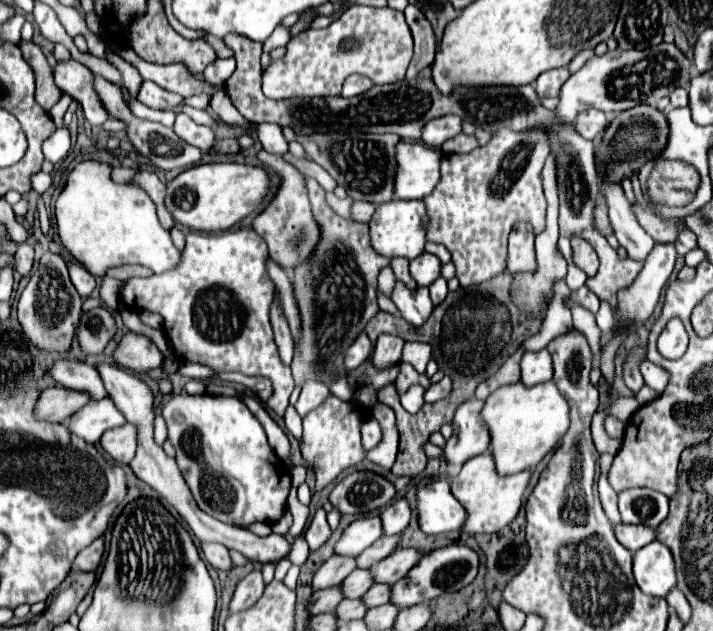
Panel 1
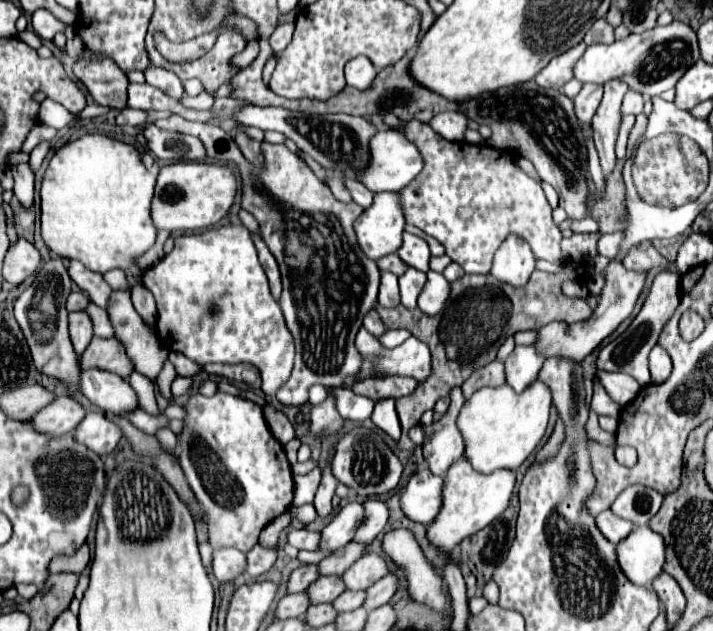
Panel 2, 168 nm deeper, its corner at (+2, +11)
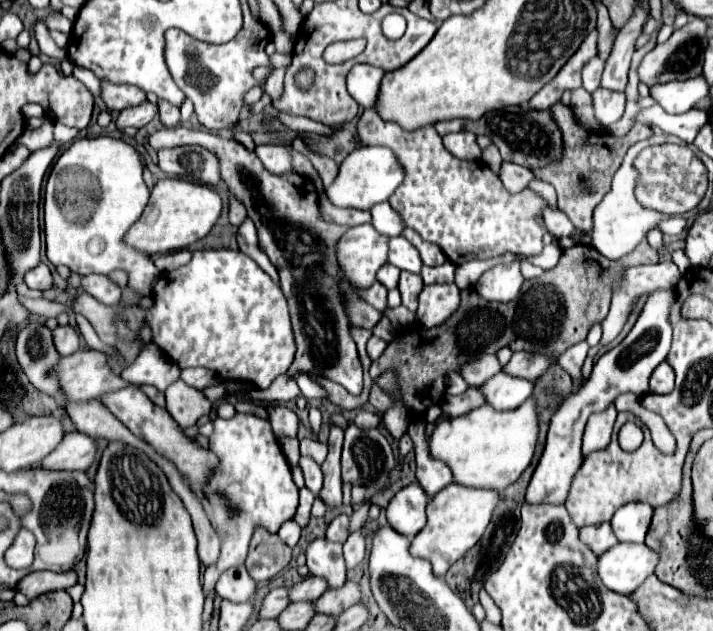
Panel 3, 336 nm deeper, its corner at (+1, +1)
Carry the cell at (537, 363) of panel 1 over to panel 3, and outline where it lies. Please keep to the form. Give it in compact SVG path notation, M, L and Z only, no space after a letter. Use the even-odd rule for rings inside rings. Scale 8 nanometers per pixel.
M506 371L496 373L492 379L488 379L480 391L484 391L486 403L496 407L498 411L508 411L520 407L534 391L534 383L522 377L508 375Z

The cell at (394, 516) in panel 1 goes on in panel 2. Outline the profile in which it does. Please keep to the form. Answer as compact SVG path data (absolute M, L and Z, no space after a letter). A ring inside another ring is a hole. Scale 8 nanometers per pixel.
M369 499L363 503L363 507L365 507L363 525L359 525L359 529L355 531L353 541L369 545L379 533L383 533L385 523L389 519L389 511L387 511L387 505L379 499Z

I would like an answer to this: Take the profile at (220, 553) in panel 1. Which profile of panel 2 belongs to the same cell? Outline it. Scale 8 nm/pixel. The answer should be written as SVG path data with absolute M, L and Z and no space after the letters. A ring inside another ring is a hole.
M227 547L213 553L213 573L219 583L235 581L239 575L245 575L247 559L239 549Z

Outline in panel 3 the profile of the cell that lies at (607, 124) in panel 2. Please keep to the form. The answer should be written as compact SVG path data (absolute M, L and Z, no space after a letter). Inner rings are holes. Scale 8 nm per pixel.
M636 11L632 19L626 23L626 27L620 29L620 35L614 43L612 55L606 61L606 69L602 75L602 87L610 91L622 93L628 83L628 71L630 71L630 59L634 53L634 43L640 37L640 31L648 19L648 13Z

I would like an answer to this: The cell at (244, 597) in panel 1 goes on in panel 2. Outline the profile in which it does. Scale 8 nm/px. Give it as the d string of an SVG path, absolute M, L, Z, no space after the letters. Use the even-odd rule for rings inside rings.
M255 545L249 553L247 553L247 575L249 577L259 577L263 573L267 573L267 569L273 567L273 563L277 561L277 547L267 549L263 545Z

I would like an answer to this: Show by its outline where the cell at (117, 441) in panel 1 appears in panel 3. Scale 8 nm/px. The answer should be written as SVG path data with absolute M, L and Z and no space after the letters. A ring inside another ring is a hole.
M70 431L64 435L60 447L56 447L56 451L52 451L52 455L48 455L48 459L44 459L38 467L86 471L94 463L96 451L98 445L90 435L82 431Z

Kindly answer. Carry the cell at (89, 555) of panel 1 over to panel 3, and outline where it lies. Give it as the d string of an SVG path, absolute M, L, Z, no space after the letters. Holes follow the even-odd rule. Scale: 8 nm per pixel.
M32 571L18 583L18 591L22 591L26 597L34 599L42 593L56 591L56 589L68 589L78 583L78 573L64 571L64 573L54 573L54 571Z

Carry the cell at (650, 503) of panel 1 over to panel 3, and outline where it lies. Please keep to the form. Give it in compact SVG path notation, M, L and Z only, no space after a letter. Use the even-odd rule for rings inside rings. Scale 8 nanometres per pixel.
M626 503L612 517L612 529L618 541L636 541L644 543L644 535L650 527L654 507L648 503Z

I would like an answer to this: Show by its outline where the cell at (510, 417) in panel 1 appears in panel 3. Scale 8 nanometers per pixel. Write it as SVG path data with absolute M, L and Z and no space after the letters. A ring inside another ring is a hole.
M526 399L514 411L496 411L494 407L482 405L462 417L440 421L430 437L430 451L434 457L444 459L452 467L456 483L502 491L512 485L530 465L538 431L540 423L534 399Z

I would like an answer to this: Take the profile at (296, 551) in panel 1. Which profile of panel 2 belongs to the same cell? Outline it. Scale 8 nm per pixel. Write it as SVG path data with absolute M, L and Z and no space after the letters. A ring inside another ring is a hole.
M309 503L309 505L303 505L303 507L291 507L291 513L295 519L299 519L303 525L309 525L317 513L315 513L315 507Z

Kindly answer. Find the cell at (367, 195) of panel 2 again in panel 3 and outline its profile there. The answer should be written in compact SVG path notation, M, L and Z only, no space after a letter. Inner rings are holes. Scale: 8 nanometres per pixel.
M390 203L374 205L374 207L370 209L370 213L372 213L372 225L374 225L380 233L384 233L384 235L388 233L390 237L402 233L400 217L396 217L396 211L392 211Z

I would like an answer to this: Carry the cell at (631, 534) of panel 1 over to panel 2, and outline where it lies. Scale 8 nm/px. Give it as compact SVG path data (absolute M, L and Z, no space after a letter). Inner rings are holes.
M609 509L603 511L603 513L599 513L599 515L595 517L595 523L599 525L599 531L601 531L611 543L617 543L617 541L625 539L625 537L631 533L631 529L633 529L633 525L631 525L629 521L623 521L623 519L615 517Z

